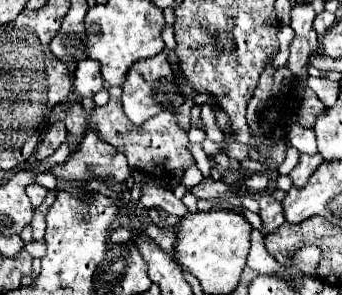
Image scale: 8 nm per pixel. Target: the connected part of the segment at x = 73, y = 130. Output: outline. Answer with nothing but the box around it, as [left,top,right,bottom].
[65,97,195,177]

